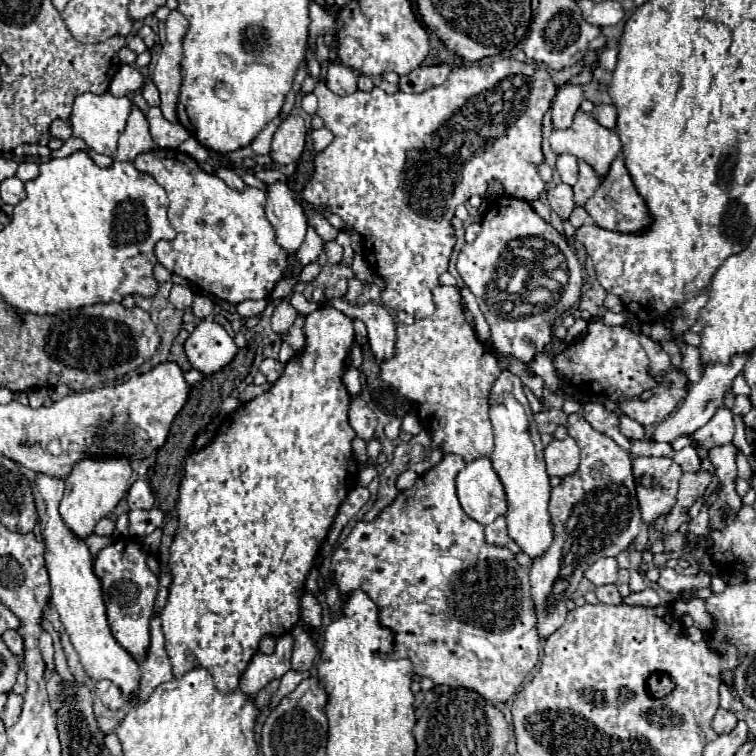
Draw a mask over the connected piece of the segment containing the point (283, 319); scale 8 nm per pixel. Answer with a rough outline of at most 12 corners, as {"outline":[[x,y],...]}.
{"outline":[[288,300],[276,302],[272,330],[284,334],[298,312]]}

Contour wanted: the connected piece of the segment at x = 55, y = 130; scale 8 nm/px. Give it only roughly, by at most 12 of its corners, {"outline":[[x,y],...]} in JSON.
{"outline":[[54,120],[50,134],[68,140],[72,136],[70,124]]}

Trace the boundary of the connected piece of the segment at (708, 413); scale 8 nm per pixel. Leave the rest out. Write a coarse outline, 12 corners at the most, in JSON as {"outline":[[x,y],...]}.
{"outline":[[748,356],[708,364],[684,404],[656,424],[654,440],[698,430],[722,406]]}

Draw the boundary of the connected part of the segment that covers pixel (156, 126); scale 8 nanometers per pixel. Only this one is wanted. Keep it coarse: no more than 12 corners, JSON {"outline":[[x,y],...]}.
{"outline":[[160,108],[148,110],[150,134],[160,148],[176,148],[190,136]]}

